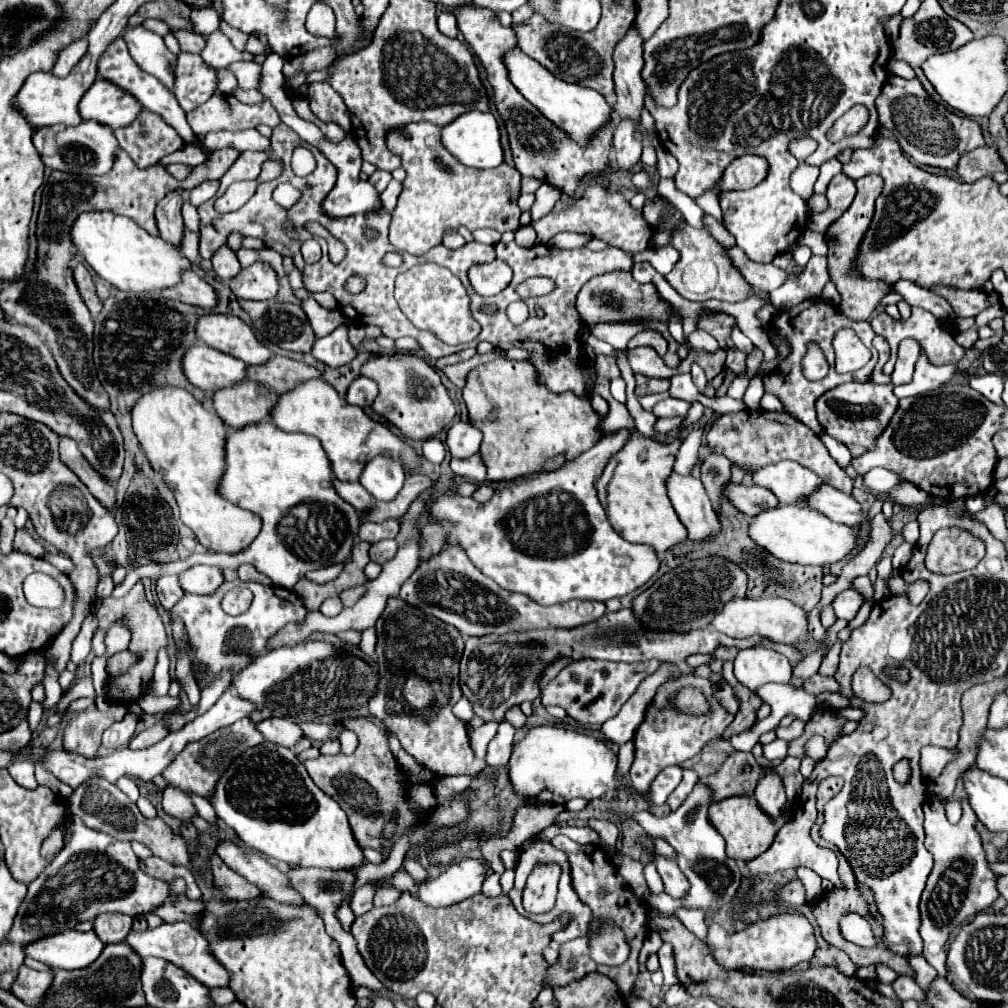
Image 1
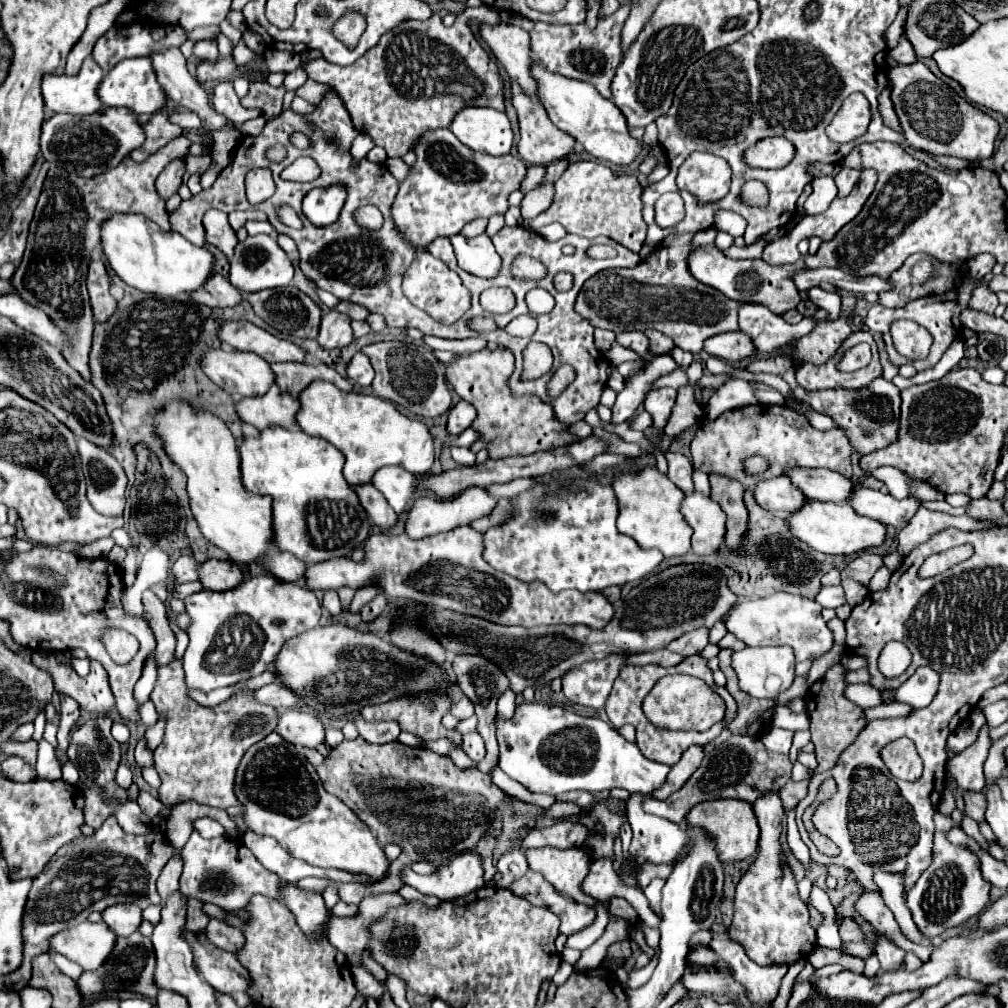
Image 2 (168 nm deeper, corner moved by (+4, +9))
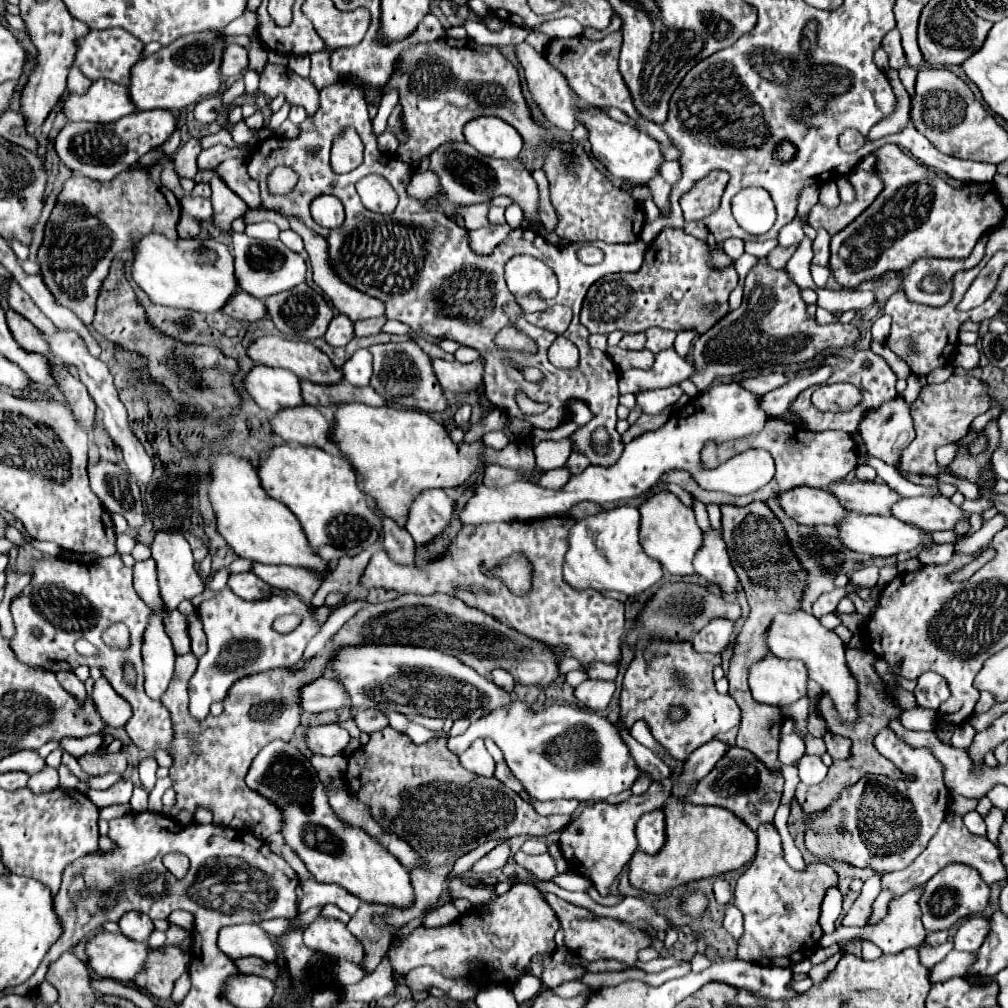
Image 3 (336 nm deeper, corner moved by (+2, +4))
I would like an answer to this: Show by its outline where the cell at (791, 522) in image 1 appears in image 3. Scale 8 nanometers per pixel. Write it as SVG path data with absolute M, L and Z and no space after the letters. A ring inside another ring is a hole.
M848 513L838 525L836 525L836 537L842 543L844 549L856 551L856 553L866 553L872 557L892 557L898 553L910 553L918 551L922 547L932 545L930 533L912 527L908 523L902 523L900 519L888 515L860 515L860 513Z

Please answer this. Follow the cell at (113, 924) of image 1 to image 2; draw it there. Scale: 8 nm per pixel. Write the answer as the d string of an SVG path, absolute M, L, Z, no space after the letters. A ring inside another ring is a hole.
M114 904L106 908L102 914L104 914L104 922L118 936L130 936L132 932L138 930L142 922L142 910L134 904Z

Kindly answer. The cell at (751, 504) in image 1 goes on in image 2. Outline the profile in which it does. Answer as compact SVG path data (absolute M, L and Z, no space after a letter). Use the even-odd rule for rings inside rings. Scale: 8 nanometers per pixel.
M778 476L772 480L760 482L754 488L754 496L762 508L774 514L792 514L800 510L806 502L810 502L802 494L802 490L798 490L798 486L794 486L792 480L786 476Z

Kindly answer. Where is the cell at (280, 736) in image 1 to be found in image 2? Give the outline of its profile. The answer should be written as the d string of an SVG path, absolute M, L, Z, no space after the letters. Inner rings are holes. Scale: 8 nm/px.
M288 710L280 716L278 722L278 734L286 738L288 742L294 742L296 746L316 748L324 742L324 724L314 714L300 712L300 710Z

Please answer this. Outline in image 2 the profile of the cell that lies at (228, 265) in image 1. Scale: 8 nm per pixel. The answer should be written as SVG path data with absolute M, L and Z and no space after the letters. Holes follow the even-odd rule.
M208 210L204 214L204 230L206 230L206 242L214 244L218 250L222 250L228 258L234 254L234 246L238 244L236 232L232 230L228 222L228 214L220 210Z

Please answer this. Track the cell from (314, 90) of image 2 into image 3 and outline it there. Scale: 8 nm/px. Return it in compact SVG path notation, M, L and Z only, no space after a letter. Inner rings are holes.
M266 63L260 75L260 93L266 97L276 97L284 93L290 105L302 105L308 115L314 115L318 109L318 91L312 83L284 65Z

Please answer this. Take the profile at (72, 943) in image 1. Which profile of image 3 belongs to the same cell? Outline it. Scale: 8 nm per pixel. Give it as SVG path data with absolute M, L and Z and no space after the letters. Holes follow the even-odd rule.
M100 931L86 943L90 969L102 979L130 981L144 965L150 947L136 943L122 933Z

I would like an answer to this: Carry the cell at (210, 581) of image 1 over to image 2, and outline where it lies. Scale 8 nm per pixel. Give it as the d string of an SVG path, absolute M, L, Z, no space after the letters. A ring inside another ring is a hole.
M210 558L202 564L200 580L208 590L232 590L244 580L244 572L238 564L230 560Z

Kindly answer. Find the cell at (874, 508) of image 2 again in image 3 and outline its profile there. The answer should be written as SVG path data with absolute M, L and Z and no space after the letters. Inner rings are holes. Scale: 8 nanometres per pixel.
M916 497L900 499L892 505L892 515L904 523L912 523L922 531L954 529L954 523L962 517L960 507L952 505L948 497Z

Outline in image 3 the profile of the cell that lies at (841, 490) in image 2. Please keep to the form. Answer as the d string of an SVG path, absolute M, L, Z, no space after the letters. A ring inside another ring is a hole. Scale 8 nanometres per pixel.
M840 481L832 483L832 487L826 487L826 491L832 491L846 511L874 515L888 515L890 507L900 499L892 489L888 489L886 483L880 481Z

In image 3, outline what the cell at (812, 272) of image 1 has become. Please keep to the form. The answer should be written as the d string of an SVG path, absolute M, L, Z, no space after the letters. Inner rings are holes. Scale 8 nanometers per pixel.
M884 145L872 153L876 157L874 171L884 183L882 193L876 201L858 217L852 225L844 227L832 237L830 243L830 271L838 285L858 287L866 281L880 281L890 271L904 271L920 257L942 257L942 259L964 259L974 249L976 241L1006 217L1006 207L1000 201L994 183L968 183L962 187L950 187L928 167L902 153L896 145Z

